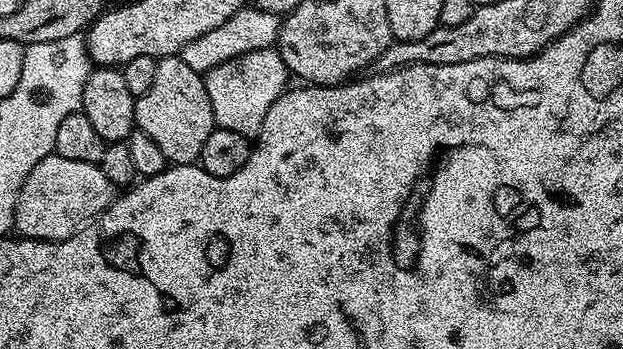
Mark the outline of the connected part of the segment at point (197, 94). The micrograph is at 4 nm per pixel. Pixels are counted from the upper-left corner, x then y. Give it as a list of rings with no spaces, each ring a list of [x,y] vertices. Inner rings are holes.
[[[180,55],[163,57],[155,67],[155,79],[151,88],[136,98],[135,125],[142,129],[163,151],[166,162],[174,165],[192,165],[207,143],[207,135],[215,128],[211,99],[207,99],[205,78],[196,73]]]

